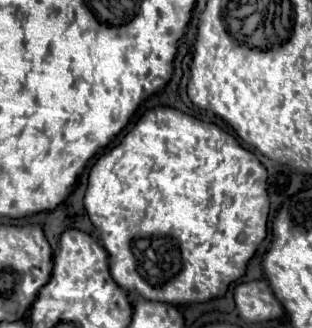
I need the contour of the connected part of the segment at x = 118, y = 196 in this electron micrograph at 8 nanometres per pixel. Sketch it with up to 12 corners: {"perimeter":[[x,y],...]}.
{"perimeter":[[154,107],[88,177],[126,291],[220,297],[266,237],[266,169]]}

